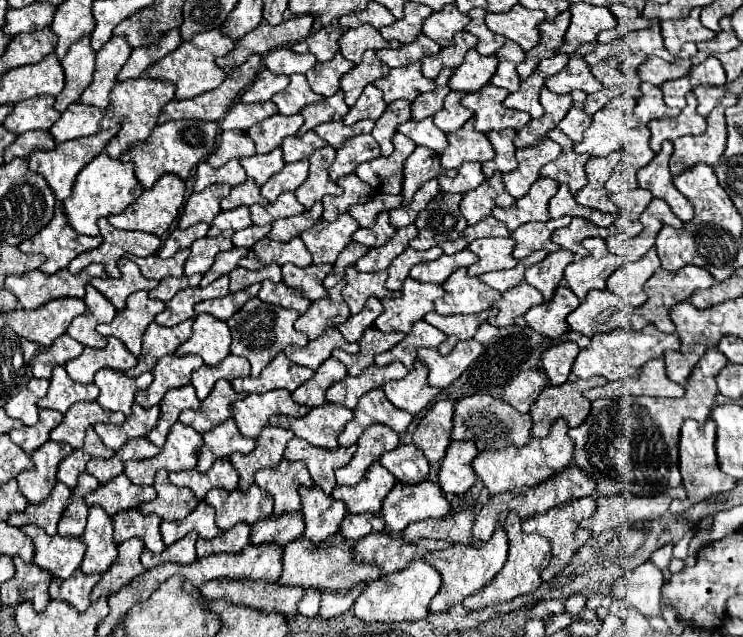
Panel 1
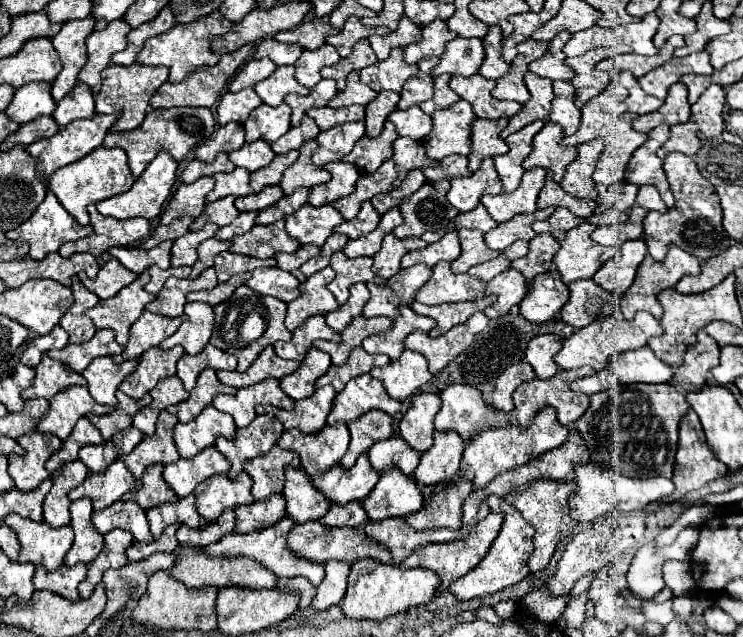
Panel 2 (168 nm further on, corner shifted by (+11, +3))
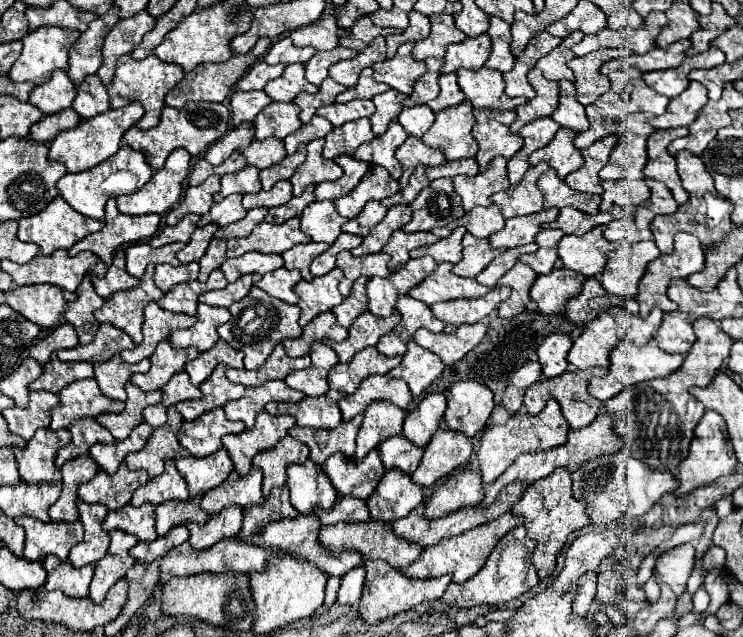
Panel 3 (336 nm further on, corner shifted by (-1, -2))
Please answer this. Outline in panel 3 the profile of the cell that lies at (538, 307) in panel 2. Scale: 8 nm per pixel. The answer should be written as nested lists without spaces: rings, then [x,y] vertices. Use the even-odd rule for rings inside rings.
[[[554,269],[548,275],[538,275],[530,289],[532,301],[538,303],[542,315],[558,313],[566,307],[568,299],[576,297],[582,291],[584,277],[568,269]]]

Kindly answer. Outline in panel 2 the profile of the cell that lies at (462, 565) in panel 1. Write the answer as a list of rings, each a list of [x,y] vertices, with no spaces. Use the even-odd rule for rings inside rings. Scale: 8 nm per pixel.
[[[490,512],[482,522],[478,522],[472,532],[460,540],[452,540],[452,542],[444,542],[444,544],[424,544],[424,546],[418,546],[406,560],[400,562],[402,568],[428,568],[428,570],[434,570],[436,574],[440,574],[442,578],[442,584],[438,588],[438,592],[444,592],[454,580],[462,578],[464,574],[468,574],[482,558],[484,554],[488,552],[488,548],[492,546],[496,534],[500,532],[500,524],[502,524],[504,516],[502,514],[494,514]]]

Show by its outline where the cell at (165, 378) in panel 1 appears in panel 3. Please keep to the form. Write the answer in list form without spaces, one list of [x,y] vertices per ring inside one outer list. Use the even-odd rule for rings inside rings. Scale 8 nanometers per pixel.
[[[164,341],[164,343],[160,343],[160,345],[156,347],[154,355],[150,357],[150,361],[152,361],[150,371],[144,373],[144,375],[140,375],[140,373],[134,375],[130,381],[132,381],[136,387],[140,387],[140,389],[144,389],[144,391],[148,391],[148,393],[150,393],[150,391],[160,391],[160,389],[172,379],[172,375],[184,371],[184,365],[186,365],[188,361],[196,359],[198,353],[200,353],[200,351],[198,351],[196,347],[172,349],[170,343]]]

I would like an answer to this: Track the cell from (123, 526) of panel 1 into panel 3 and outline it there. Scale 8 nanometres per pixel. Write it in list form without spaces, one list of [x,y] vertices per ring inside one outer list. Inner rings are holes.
[[[144,503],[142,507],[132,507],[126,505],[120,511],[110,511],[102,523],[102,527],[106,531],[112,529],[120,529],[126,531],[134,537],[138,537],[138,541],[154,541],[158,537],[156,527],[154,527],[154,505],[152,503]]]

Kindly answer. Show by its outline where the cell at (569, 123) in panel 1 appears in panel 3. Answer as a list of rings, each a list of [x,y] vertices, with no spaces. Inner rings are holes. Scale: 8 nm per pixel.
[[[560,81],[560,105],[552,113],[552,119],[560,123],[562,127],[568,127],[576,133],[586,131],[590,127],[590,121],[584,113],[584,105],[576,101],[576,87],[570,81]]]

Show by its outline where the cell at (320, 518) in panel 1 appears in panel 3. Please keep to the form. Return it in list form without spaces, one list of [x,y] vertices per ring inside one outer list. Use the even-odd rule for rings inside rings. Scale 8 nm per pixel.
[[[310,459],[302,465],[288,465],[288,489],[290,501],[298,509],[298,513],[314,513],[316,507],[332,509],[336,503],[336,491],[332,489],[330,479],[324,475],[322,467],[312,463]]]

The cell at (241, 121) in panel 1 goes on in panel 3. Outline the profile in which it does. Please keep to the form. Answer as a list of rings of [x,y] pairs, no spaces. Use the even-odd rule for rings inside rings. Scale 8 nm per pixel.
[[[236,91],[230,99],[232,123],[238,127],[244,121],[254,121],[256,115],[270,103],[272,99],[264,91]]]

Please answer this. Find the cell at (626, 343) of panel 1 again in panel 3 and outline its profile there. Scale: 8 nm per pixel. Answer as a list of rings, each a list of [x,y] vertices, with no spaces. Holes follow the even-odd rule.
[[[614,307],[610,311],[604,311],[594,321],[590,321],[586,325],[584,333],[574,341],[574,345],[568,353],[568,363],[572,363],[574,367],[578,367],[582,371],[588,369],[588,367],[596,367],[596,365],[598,367],[608,367],[610,351],[616,347],[616,343],[620,343],[620,339],[630,339],[634,345],[644,347],[646,343],[650,343],[654,339],[656,331],[662,323],[662,317],[664,317],[664,313],[658,307],[654,307],[646,319],[628,313],[624,307]]]

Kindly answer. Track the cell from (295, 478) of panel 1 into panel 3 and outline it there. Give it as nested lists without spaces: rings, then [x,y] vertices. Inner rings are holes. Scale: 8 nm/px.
[[[284,437],[276,447],[258,453],[252,459],[252,465],[258,467],[264,475],[262,491],[264,497],[270,495],[274,487],[284,487],[286,485],[286,469],[292,463],[304,463],[308,459],[308,447],[296,439]]]

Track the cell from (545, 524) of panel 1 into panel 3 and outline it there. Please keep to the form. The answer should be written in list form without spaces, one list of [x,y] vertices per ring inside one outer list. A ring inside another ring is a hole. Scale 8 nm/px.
[[[556,469],[556,473],[552,473],[550,477],[532,483],[532,487],[528,487],[520,501],[512,507],[512,513],[524,517],[524,527],[528,535],[538,541],[538,547],[532,553],[532,563],[540,579],[552,575],[556,567],[556,555],[564,547],[568,535],[590,523],[588,515],[584,513],[584,501],[576,501],[572,497],[572,479],[568,469]]]

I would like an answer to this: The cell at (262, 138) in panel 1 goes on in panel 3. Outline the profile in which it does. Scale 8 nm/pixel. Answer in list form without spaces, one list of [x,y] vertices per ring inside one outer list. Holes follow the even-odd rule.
[[[270,103],[254,119],[256,139],[262,141],[268,137],[276,137],[276,139],[288,137],[290,133],[302,127],[298,115],[300,115],[300,107],[296,103]]]

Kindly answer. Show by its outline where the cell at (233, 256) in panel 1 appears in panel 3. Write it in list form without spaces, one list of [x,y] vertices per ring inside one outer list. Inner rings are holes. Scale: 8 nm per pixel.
[[[214,237],[214,239],[210,241],[208,251],[206,251],[204,257],[200,259],[200,275],[198,275],[198,281],[206,281],[208,275],[224,263],[224,259],[226,259],[226,249],[228,249],[228,247],[226,247],[226,241],[224,241],[224,239],[216,239],[216,237]]]

